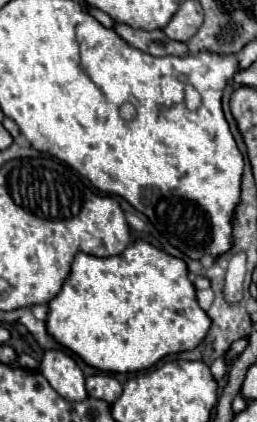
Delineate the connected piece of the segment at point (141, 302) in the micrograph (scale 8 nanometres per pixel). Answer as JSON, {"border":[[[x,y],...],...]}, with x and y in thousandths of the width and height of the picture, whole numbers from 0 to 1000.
{"border":[[[564,571],[502,581],[447,609],[362,609],[300,600],[268,656],[245,666],[237,690],[191,713],[183,780],[191,794],[307,841],[339,865],[401,884],[525,884],[603,865],[626,846],[759,827],[821,761],[767,723],[759,680],[728,661],[728,628],[704,614],[642,604]]]}

